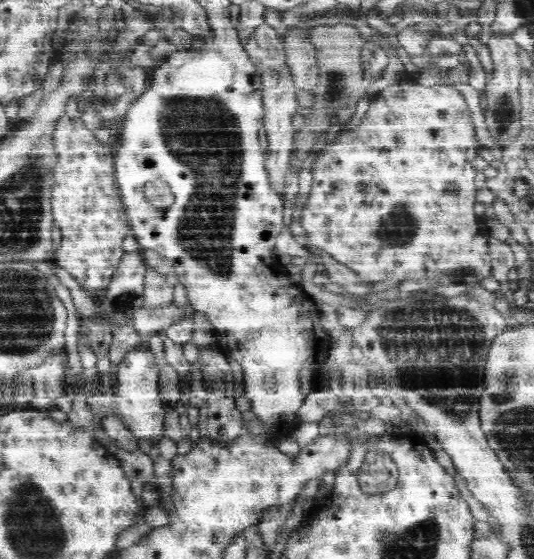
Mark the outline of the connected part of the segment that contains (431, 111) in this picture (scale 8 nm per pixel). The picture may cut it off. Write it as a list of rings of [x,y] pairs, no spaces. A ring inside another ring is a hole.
[[[400,82],[372,97],[367,118],[355,130],[344,130],[335,144],[324,146],[313,165],[313,194],[306,202],[300,220],[307,238],[319,250],[335,256],[339,262],[353,266],[361,276],[369,280],[381,280],[387,276],[411,278],[423,274],[449,272],[453,276],[463,274],[461,268],[477,270],[475,274],[489,276],[492,265],[489,256],[485,260],[473,260],[475,254],[483,258],[481,250],[463,250],[453,254],[451,248],[477,236],[479,222],[475,214],[475,168],[473,152],[479,144],[473,125],[467,98],[449,84],[421,84]],[[359,182],[369,184],[367,190],[359,188]]]

